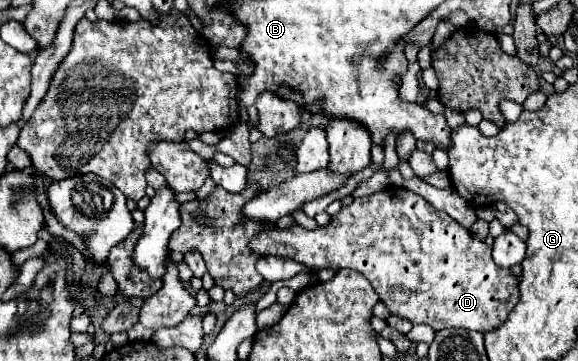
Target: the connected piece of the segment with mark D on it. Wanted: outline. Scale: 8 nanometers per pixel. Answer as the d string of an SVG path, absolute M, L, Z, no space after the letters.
M396 186L366 198L356 198L350 206L344 206L328 226L318 226L314 230L304 230L298 224L288 230L276 228L272 234L260 234L260 238L252 242L252 248L260 250L260 254L296 258L302 264L310 264L310 256L356 256L350 260L350 266L366 276L380 296L380 302L390 308L390 314L406 318L412 324L428 324L436 332L444 328L466 328L478 332L494 330L506 322L518 300L516 276L510 268L496 268L486 242L478 240L446 212L436 210L422 196Z

